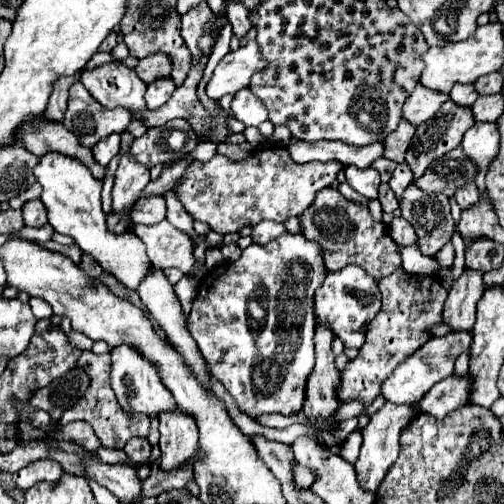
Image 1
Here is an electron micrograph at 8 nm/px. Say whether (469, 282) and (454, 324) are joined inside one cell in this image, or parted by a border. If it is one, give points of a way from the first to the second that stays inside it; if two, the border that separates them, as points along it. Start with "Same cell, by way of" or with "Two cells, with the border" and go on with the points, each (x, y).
Same cell, by way of (468, 301), (461, 321)

